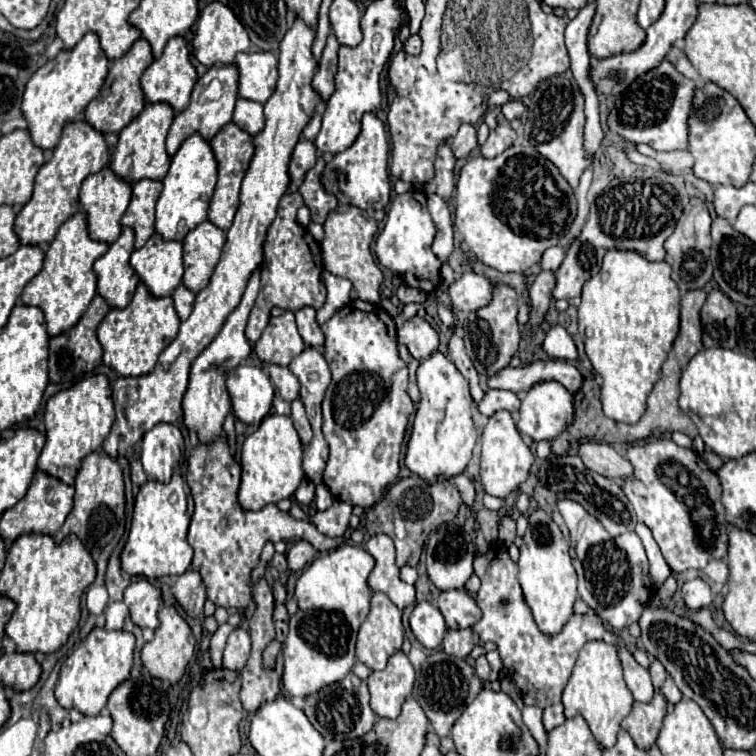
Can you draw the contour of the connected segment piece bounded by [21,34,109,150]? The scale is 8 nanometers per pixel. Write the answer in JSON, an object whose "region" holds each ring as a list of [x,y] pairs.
{"region":[[[95,34],[83,36],[73,50],[61,50],[55,60],[41,66],[27,82],[21,102],[21,112],[27,120],[27,130],[33,144],[37,144],[41,150],[53,150],[63,132],[63,126],[79,120],[85,106],[97,96],[107,72],[109,60],[99,48],[99,38]]]}

